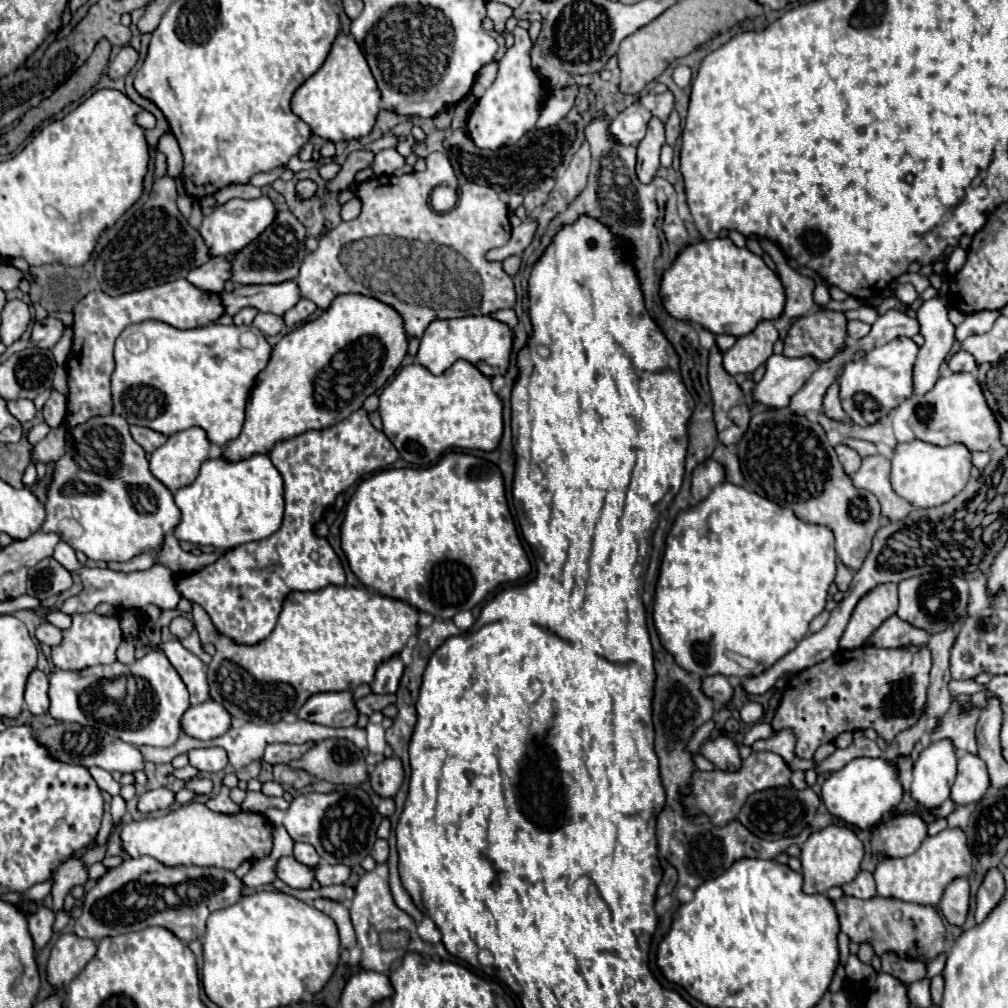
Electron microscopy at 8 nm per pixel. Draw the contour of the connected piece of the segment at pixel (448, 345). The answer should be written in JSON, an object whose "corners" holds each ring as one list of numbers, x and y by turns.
{"corners":[[464,316,464,318,456,318,456,320,436,320,422,334,416,358,432,374,442,374,456,360,462,358,462,360,468,360,470,364,474,364,484,376,494,378,494,376,506,374,506,370,510,366,512,342,514,342,512,330,504,322,500,322,492,316]]}

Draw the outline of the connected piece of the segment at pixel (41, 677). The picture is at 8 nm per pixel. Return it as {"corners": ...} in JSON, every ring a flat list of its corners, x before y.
{"corners":[[32,670,26,682,24,702,32,714,48,712,48,676,40,670]]}

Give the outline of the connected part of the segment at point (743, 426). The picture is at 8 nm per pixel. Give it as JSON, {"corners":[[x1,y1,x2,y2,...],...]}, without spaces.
{"corners":[[714,344,708,360,708,384,714,402,714,422,722,444,738,442,748,430,750,408,734,376,722,368,722,352]]}

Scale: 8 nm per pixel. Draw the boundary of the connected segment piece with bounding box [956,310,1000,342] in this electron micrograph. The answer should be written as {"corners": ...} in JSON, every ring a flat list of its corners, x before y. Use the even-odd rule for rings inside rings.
{"corners":[[982,310,982,312,974,312,974,314,968,314,966,320,956,328,956,340,964,340,972,334,984,334,992,328,994,320,1000,316,1000,312,996,310]]}

